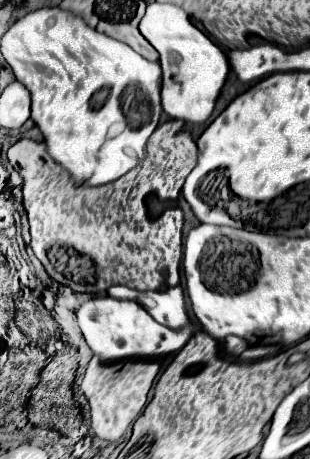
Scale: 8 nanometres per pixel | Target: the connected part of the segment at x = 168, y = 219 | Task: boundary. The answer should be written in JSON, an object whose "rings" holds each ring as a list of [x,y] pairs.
{"rings":[[[168,121],[168,123],[162,123],[158,125],[156,133],[148,139],[148,157],[144,159],[144,163],[140,163],[136,169],[132,169],[132,173],[126,173],[124,177],[120,177],[118,181],[114,183],[108,183],[108,185],[102,185],[102,187],[86,187],[86,185],[76,185],[72,179],[70,181],[64,181],[64,183],[56,183],[56,185],[44,185],[44,189],[36,189],[36,193],[32,193],[32,197],[24,197],[24,207],[28,211],[28,219],[30,219],[30,235],[32,235],[32,249],[34,249],[34,255],[42,261],[46,261],[46,253],[54,247],[54,245],[64,245],[64,247],[72,247],[76,249],[80,255],[90,255],[92,263],[94,263],[94,269],[96,269],[96,285],[94,285],[94,293],[102,295],[106,293],[108,287],[112,285],[126,285],[126,287],[132,287],[132,289],[138,289],[138,291],[156,291],[156,289],[166,289],[166,287],[174,287],[180,283],[180,261],[182,261],[182,225],[184,225],[184,217],[182,217],[182,209],[178,205],[178,195],[180,195],[180,189],[184,185],[184,179],[186,175],[194,169],[196,165],[196,157],[198,157],[198,147],[190,135],[190,131],[184,127],[184,121]]]}

